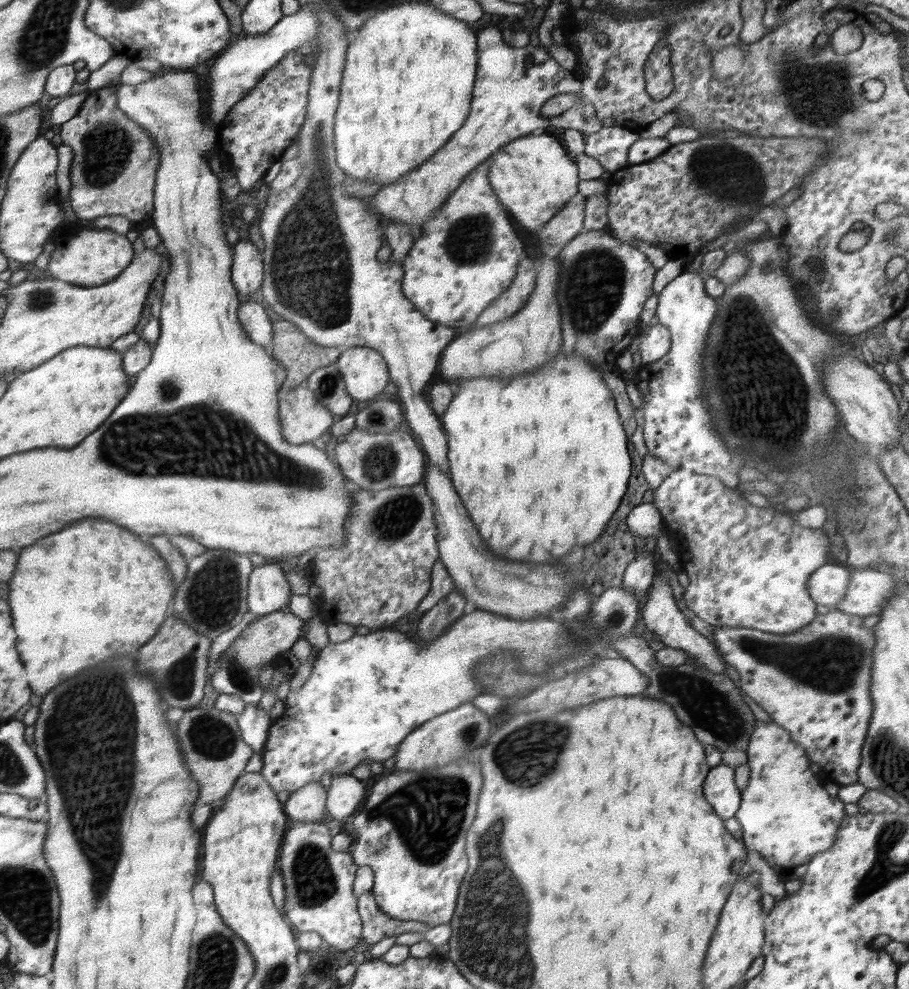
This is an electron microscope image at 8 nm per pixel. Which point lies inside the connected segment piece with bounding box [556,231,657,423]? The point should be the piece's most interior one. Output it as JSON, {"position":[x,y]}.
{"position":[603,284]}

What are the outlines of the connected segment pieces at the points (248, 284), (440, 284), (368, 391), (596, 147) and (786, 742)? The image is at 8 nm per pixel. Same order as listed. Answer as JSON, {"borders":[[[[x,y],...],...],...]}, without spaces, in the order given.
{"borders":[[[[243,237],[235,244],[232,278],[240,294],[257,297],[263,281],[263,254],[252,241]]],[[[485,161],[465,177],[459,188],[447,198],[445,204],[433,213],[431,220],[423,224],[420,240],[412,245],[401,262],[405,270],[403,293],[420,311],[423,311],[428,319],[444,326],[464,328],[478,322],[480,312],[486,310],[491,302],[509,289],[519,272],[520,254],[524,246],[508,220],[509,212],[496,204],[498,196],[491,186],[489,170],[491,170],[491,162]]],[[[367,346],[344,349],[338,365],[346,393],[355,400],[372,400],[388,384],[388,366],[383,355]]],[[[603,126],[594,134],[586,135],[583,152],[612,173],[629,165],[628,151],[638,137],[624,127]]],[[[756,721],[745,750],[751,773],[748,784],[741,790],[741,803],[733,817],[742,827],[740,840],[745,848],[760,853],[770,868],[781,872],[810,863],[816,854],[828,851],[828,847],[834,845],[845,816],[845,803],[837,796],[828,795],[825,785],[810,771],[811,761],[806,756],[806,748],[794,742],[786,729],[774,721]]]]}

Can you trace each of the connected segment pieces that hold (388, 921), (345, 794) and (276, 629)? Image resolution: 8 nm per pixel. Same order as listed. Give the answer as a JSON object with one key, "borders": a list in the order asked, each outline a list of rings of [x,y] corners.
{"borders":[[[[369,890],[359,897],[360,919],[363,920],[365,946],[371,946],[384,938],[397,937],[404,932],[428,932],[430,925],[418,921],[402,921],[388,917],[380,911],[375,895]]],[[[353,775],[332,777],[325,799],[326,818],[346,819],[365,800],[364,796],[364,783]]],[[[288,604],[275,610],[274,613],[262,615],[259,619],[253,618],[252,622],[240,633],[235,642],[220,655],[220,663],[214,675],[211,686],[218,693],[235,694],[245,704],[260,702],[263,688],[259,683],[261,668],[277,659],[305,636],[305,620],[299,619]]]]}

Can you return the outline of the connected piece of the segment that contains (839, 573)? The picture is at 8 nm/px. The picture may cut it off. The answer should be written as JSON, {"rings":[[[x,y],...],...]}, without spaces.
{"rings":[[[823,564],[808,577],[807,587],[811,599],[831,610],[845,597],[851,577],[849,568],[841,564]]]}

